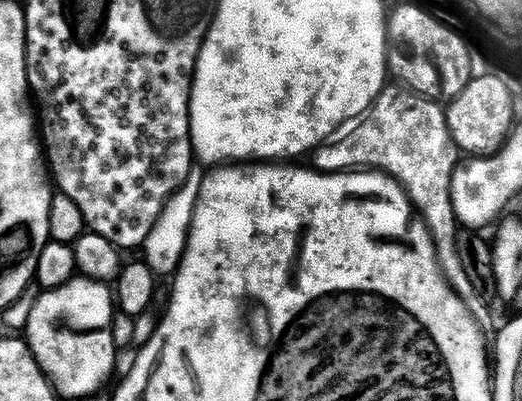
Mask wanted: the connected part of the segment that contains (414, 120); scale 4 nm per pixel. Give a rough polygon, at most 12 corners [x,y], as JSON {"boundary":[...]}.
{"boundary":[[385,86],[315,170],[371,169],[404,188],[456,296],[488,329],[491,306],[456,248],[458,148],[445,108]]}

